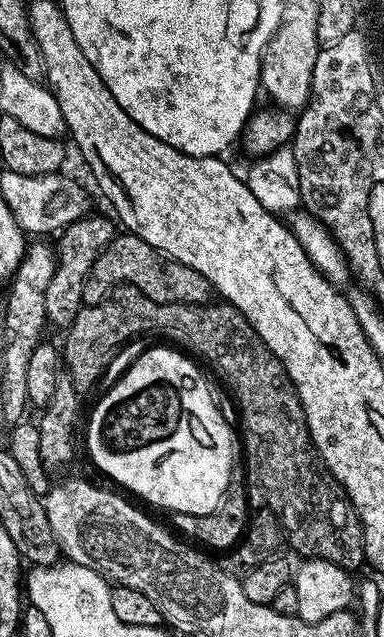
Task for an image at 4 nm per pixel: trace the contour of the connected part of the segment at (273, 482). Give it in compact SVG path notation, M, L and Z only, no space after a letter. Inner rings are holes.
M122 285L113 288L103 301L82 306L81 312L77 314L75 321L69 324L64 335L63 367L69 372L71 381L79 393L91 390L96 385L97 378L104 373L105 366L120 353L121 346L139 338L140 335L154 335L157 338L154 340L176 345L200 360L206 368L209 366L225 382L226 389L241 406L239 443L240 446L241 443L245 446L243 466L251 476L252 482L254 479L261 486L261 491L265 494L264 506L272 511L283 532L284 542L286 539L290 549L298 551L305 559L331 561L350 573L356 572L356 567L365 563L365 538L361 532L361 519L353 508L349 494L325 468L324 461L313 447L303 405L299 403L299 393L279 357L275 357L275 353L267 349L259 333L255 333L255 329L249 324L247 317L239 313L239 309L224 301L203 304L156 303L138 287Z

